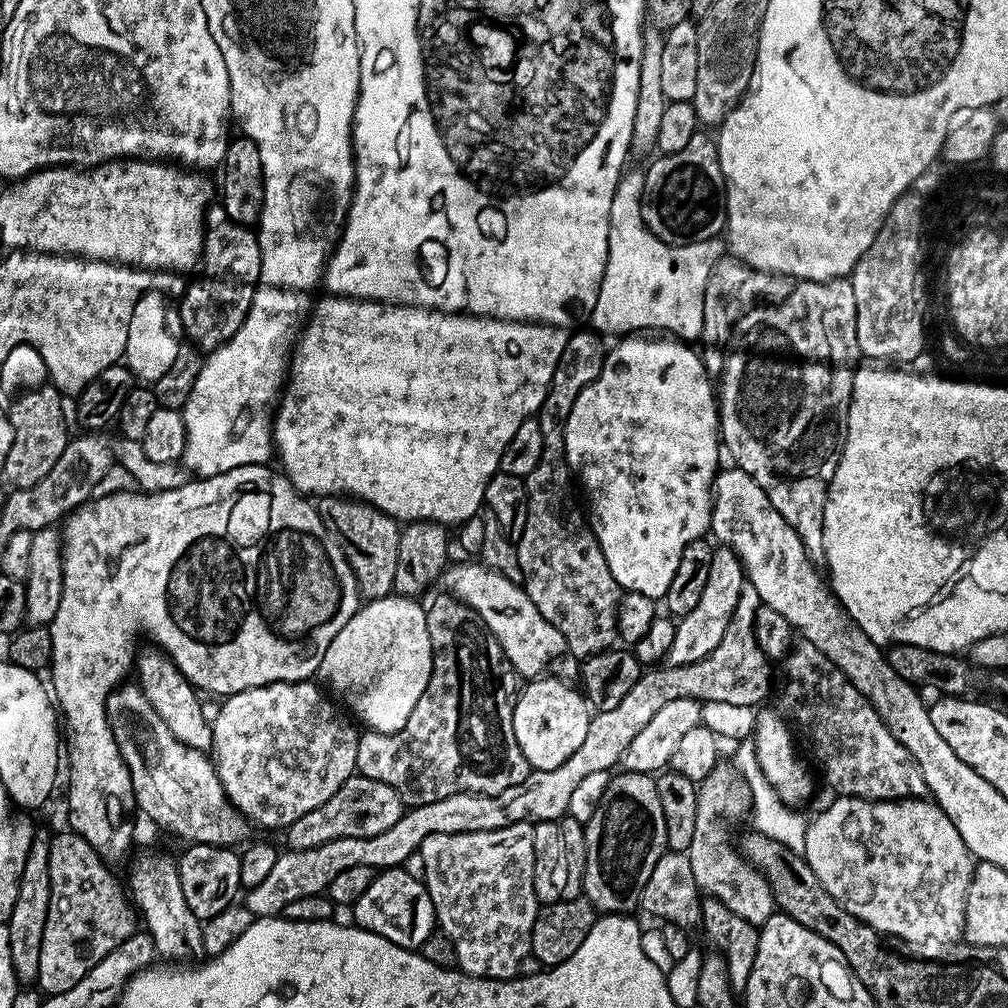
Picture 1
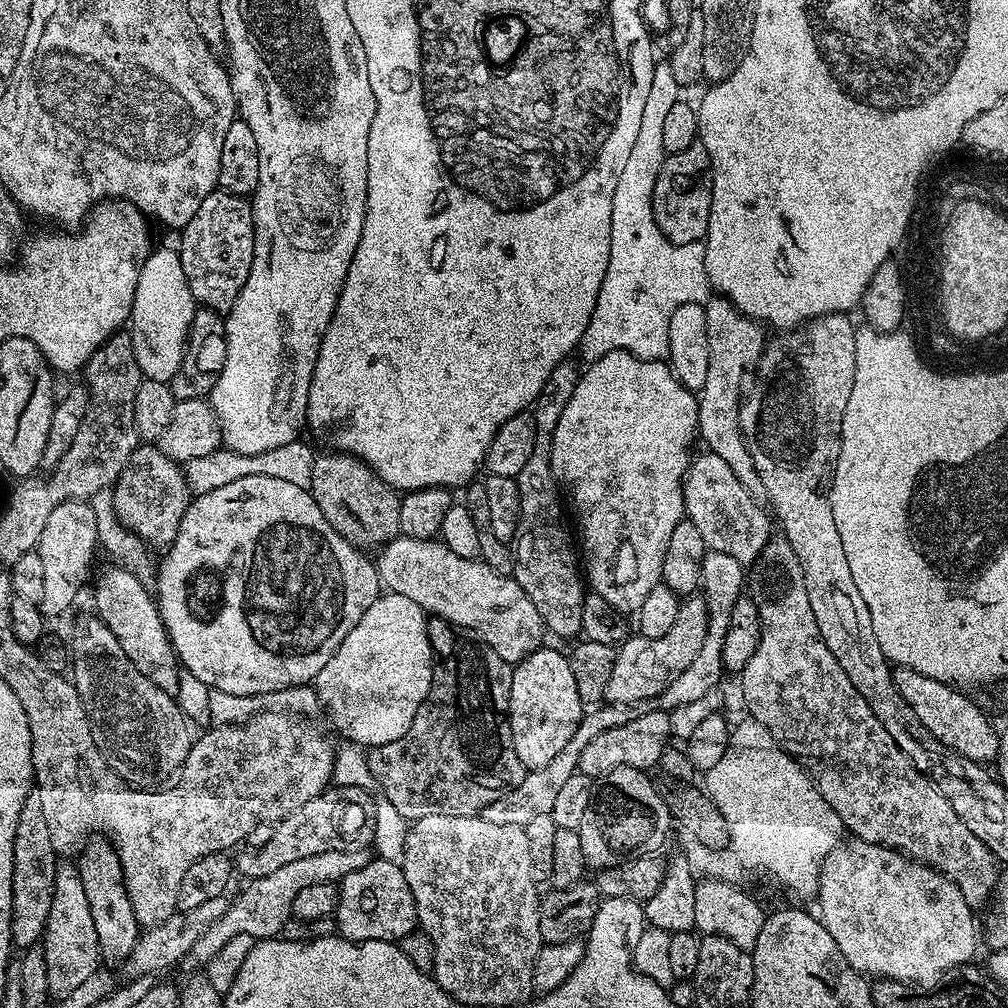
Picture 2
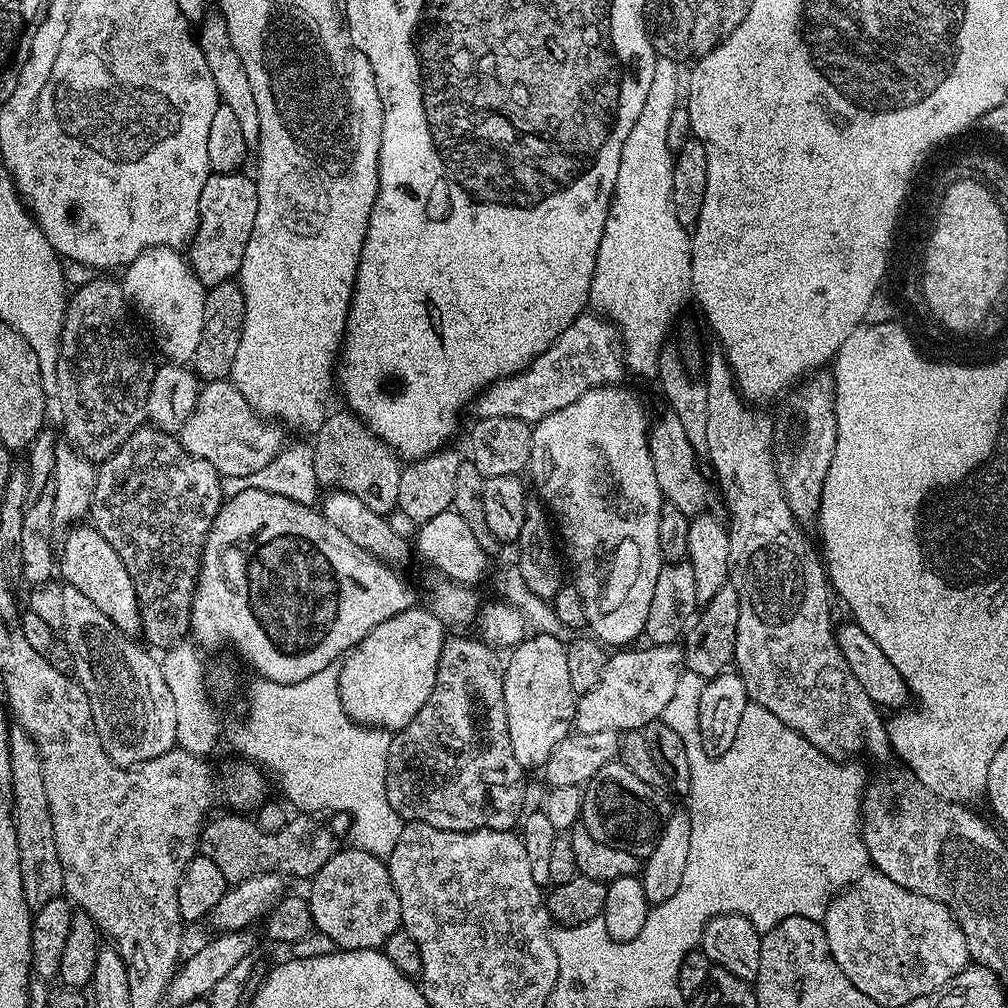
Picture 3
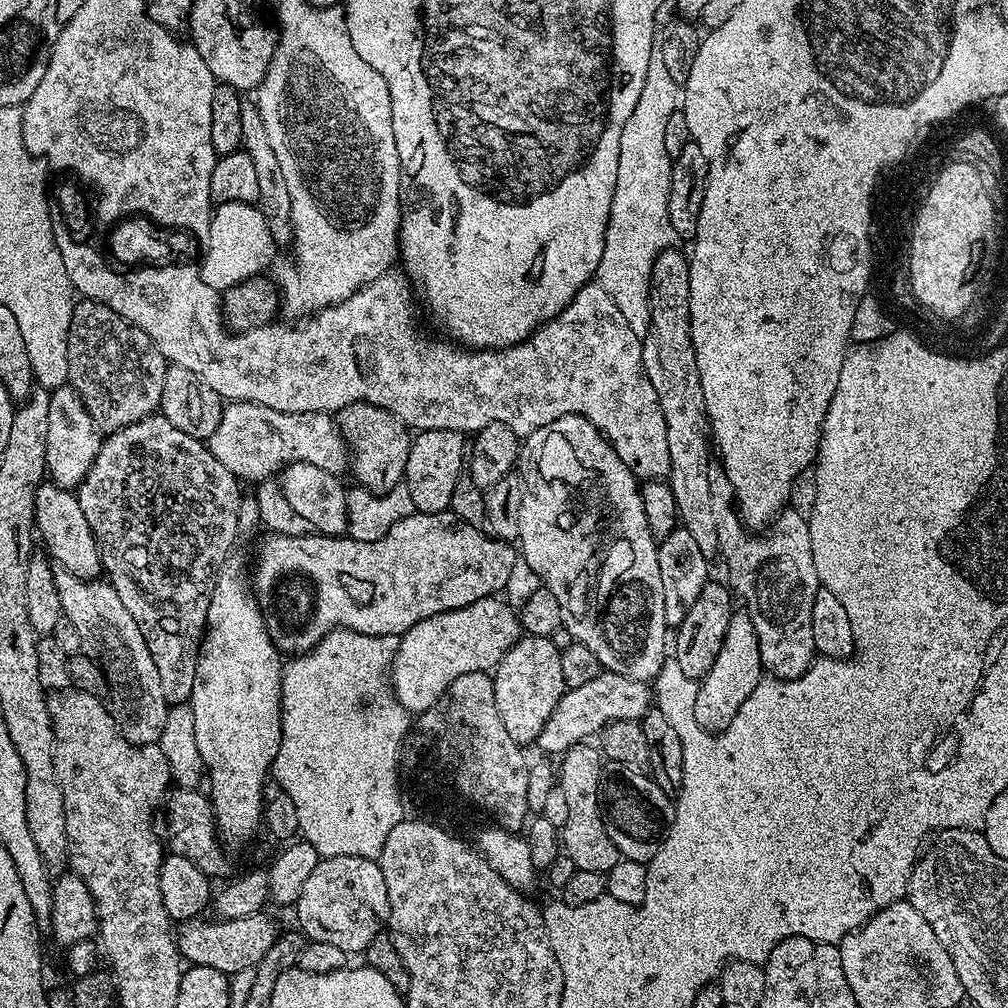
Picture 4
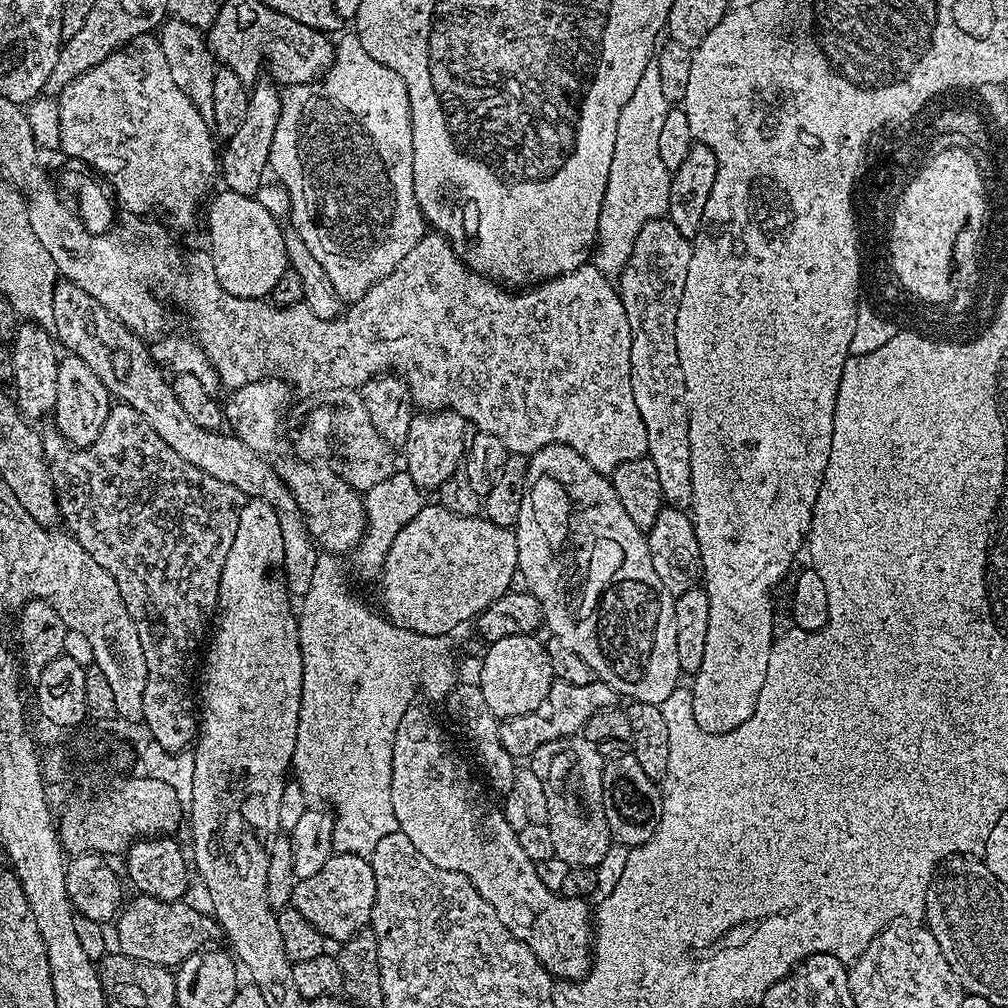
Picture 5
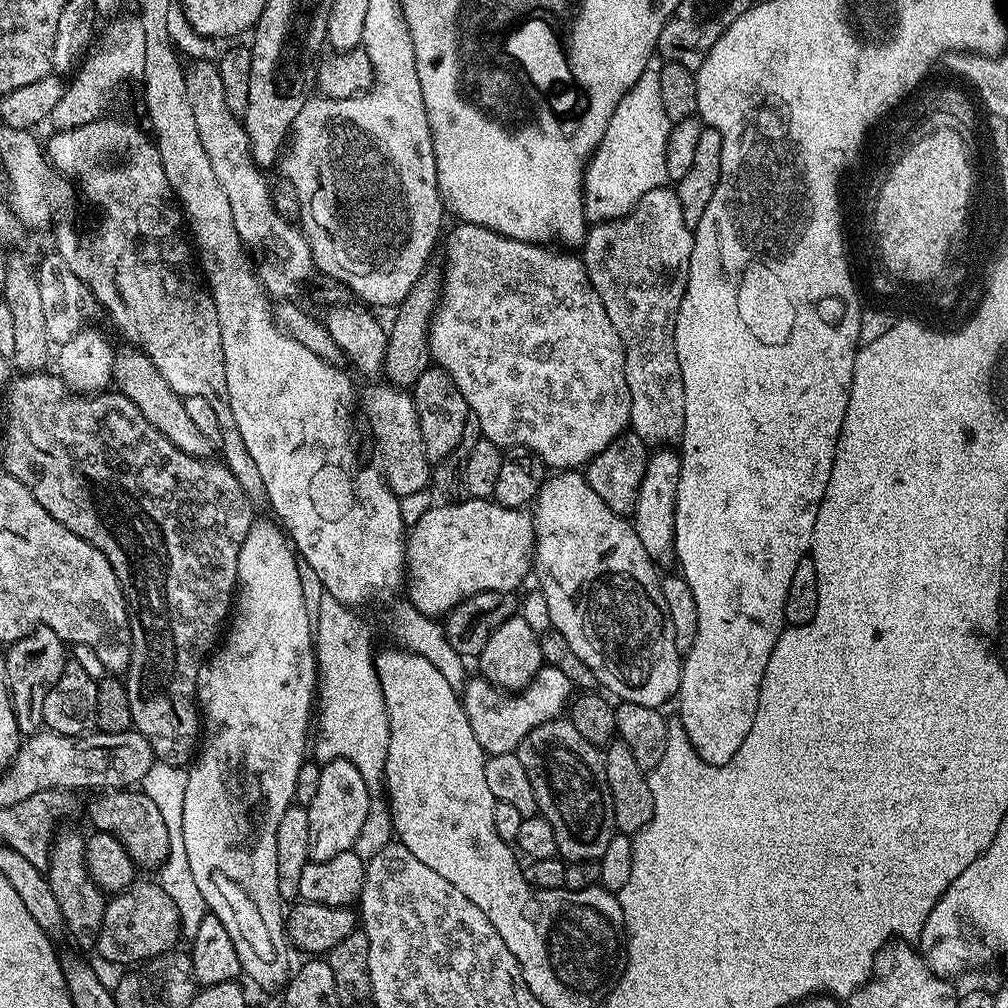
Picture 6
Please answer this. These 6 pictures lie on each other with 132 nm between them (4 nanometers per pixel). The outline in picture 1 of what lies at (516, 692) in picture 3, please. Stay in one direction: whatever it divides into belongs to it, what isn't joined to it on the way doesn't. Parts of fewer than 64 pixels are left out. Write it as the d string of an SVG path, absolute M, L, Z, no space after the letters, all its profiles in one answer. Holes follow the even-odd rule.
M545 676L529 679L525 684L528 685L519 689L514 706L514 738L518 738L518 750L522 750L529 769L549 772L562 766L582 746L593 713L581 689L569 681Z

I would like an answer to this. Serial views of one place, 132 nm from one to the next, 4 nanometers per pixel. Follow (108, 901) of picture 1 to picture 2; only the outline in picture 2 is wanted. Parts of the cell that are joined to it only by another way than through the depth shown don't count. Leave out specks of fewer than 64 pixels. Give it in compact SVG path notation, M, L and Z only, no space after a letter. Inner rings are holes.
M64 862L57 867L54 878L54 902L50 902L50 918L46 922L42 941L46 958L46 979L50 981L49 997L62 1002L86 978L97 975L101 967L98 933L94 931L94 918L90 918L90 902L86 902L86 890L82 890L77 865Z

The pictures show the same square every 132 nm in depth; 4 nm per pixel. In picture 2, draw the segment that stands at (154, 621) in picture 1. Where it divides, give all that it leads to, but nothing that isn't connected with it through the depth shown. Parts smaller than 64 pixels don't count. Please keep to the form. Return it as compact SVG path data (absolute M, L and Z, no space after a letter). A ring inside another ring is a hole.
M264 476L242 477L236 482L227 483L226 486L195 497L182 518L176 541L168 545L163 556L164 561L160 560L158 564L158 588L155 598L160 605L160 617L164 628L172 639L176 659L182 665L183 671L194 674L198 682L202 682L208 689L226 690L226 694L264 696L268 692L281 692L312 682L318 672L326 666L326 662L336 655L340 643L346 634L350 634L350 630L362 618L362 614L365 614L382 595L380 573L376 571L375 563L371 559L367 560L364 557L367 555L361 549L346 542L346 538L342 538L342 534L338 534L334 526L326 522L326 514L318 510L318 502L314 502L309 489L299 488L285 479ZM104 838L89 839L79 853L78 871L82 890L86 890L86 902L90 902L90 918L94 918L94 931L98 933L100 959L105 965L123 965L140 940L142 929L134 918L134 906L130 906L116 845Z

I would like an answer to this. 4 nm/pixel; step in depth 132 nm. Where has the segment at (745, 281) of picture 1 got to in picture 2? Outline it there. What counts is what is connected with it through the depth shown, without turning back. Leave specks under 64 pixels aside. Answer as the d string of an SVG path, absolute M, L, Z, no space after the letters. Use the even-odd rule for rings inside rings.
M712 296L705 301L706 339L708 343L708 367L704 386L699 391L698 406L699 439L711 455L723 458L726 466L734 470L734 478L746 486L753 494L763 493L762 478L758 478L758 470L754 470L754 458L750 458L750 450L746 450L746 442L740 425L740 406L743 404L744 380L746 374L753 371L760 363L761 354L766 343L765 328L759 321L745 316L728 300L721 296Z

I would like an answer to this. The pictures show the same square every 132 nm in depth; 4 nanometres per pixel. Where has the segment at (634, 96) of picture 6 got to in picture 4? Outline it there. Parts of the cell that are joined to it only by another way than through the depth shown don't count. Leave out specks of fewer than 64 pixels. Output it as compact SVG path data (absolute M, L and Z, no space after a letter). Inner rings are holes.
M660 53L650 56L642 94L634 106L634 114L630 114L630 118L626 118L626 126L622 126L618 182L614 186L614 198L608 215L602 262L595 275L602 290L614 298L614 306L622 310L630 330L640 337L644 337L650 326L648 295L654 262L674 244L668 213L673 159L666 154L665 127L670 114L681 107L682 88L674 82L674 78L670 78L664 59L660 60Z

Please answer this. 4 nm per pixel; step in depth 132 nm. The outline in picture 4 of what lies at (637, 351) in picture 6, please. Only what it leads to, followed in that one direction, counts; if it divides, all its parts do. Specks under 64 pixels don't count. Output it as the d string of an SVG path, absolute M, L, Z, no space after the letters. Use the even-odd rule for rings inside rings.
M673 246L663 252L654 262L654 270L650 278L650 326L642 337L642 362L646 374L650 378L650 386L654 386L654 394L660 399L660 409L666 418L666 442L670 446L670 470L666 483L674 490L674 502L678 506L679 523L690 530L694 542L698 542L698 550L709 558L717 555L718 526L714 522L714 506L710 506L710 421L706 414L706 402L702 394L702 378L698 374L698 358L692 345L690 330L690 274L688 273L689 257L684 256Z

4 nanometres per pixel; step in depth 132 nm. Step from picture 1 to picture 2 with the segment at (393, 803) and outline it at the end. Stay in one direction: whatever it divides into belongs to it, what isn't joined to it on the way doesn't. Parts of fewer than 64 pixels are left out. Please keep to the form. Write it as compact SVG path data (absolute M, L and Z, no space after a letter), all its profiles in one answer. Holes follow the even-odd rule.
M354 786L329 787L318 798L306 802L294 814L290 814L275 825L274 836L267 842L266 846L244 850L240 857L235 857L234 868L248 880L266 878L266 874L274 874L278 866L286 866L290 862L298 862L298 858L310 858L310 854L326 854L326 850L362 850L372 844L376 833L376 800L373 793L366 788L355 788Z

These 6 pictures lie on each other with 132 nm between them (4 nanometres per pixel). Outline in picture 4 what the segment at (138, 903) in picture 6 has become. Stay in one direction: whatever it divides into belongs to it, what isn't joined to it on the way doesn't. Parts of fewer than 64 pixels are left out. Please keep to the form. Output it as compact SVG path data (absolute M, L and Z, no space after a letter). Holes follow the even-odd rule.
M259 911L246 918L233 920L223 918L212 919L213 921L204 920L205 918L185 920L179 925L174 936L176 949L189 965L214 966L214 970L225 974L255 968L262 962L262 958L266 958L266 950L274 946L278 935L275 922L264 915L263 911Z

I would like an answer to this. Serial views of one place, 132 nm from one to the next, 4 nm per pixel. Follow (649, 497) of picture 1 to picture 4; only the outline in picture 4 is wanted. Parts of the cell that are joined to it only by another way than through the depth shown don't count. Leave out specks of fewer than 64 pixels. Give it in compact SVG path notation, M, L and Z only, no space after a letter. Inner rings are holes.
M563 416L550 426L542 426L534 430L523 441L518 457L518 475L522 486L522 514L520 515L520 534L518 548L522 557L530 564L534 574L540 579L541 585L558 598L558 606L562 606L562 618L564 628L569 632L571 639L578 644L590 646L598 658L601 669L613 672L619 676L625 676L631 680L655 681L660 667L664 665L666 653L664 653L664 632L669 631L668 624L664 620L664 599L662 598L662 574L658 574L658 544L652 539L650 530L646 526L646 510L642 510L642 498L640 497L640 484L638 478L618 458L607 438L605 438L589 420L581 416Z

